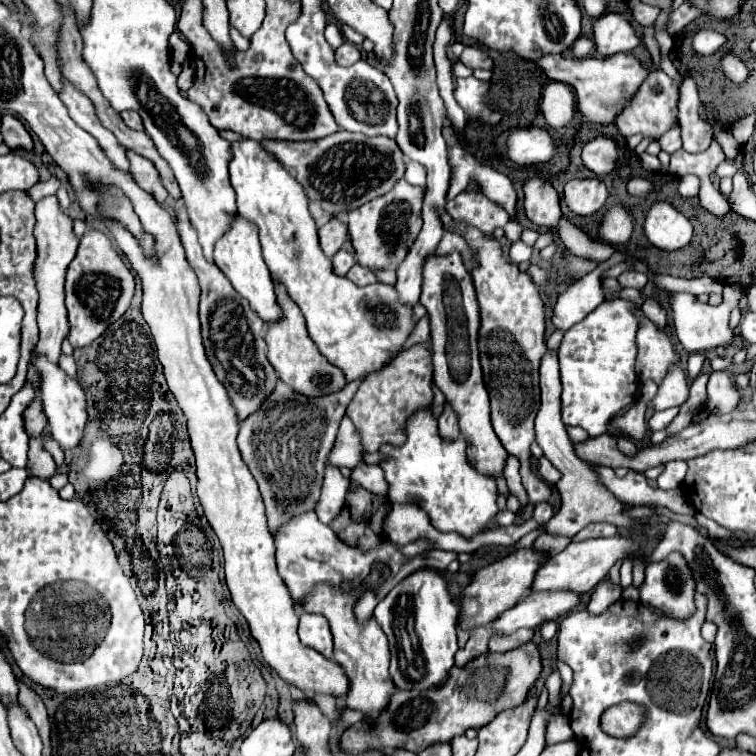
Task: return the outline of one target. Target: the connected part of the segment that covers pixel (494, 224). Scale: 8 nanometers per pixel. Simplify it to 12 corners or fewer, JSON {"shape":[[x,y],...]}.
{"shape":[[459,193],[445,205],[453,227],[485,237],[509,221],[483,193]]}

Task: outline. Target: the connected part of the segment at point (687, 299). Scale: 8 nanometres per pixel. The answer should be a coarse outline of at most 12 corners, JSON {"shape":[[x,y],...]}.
{"shape":[[725,285],[719,307],[671,293],[669,307],[689,353],[731,345],[729,316],[742,295]]}

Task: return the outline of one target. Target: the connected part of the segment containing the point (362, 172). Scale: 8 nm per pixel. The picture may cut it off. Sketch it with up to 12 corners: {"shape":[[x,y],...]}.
{"shape":[[337,133],[261,143],[341,217],[393,189],[393,139]]}

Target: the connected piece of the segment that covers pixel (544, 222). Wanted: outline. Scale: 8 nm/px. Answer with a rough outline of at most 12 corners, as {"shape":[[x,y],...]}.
{"shape":[[529,177],[523,191],[527,217],[555,229],[559,193],[551,181]]}

